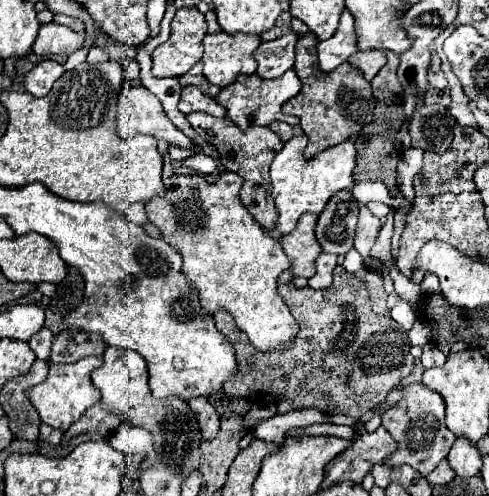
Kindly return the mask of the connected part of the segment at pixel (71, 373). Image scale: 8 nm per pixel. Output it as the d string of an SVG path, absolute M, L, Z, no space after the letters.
M88 356L88 358L69 364L51 363L48 378L28 392L28 398L32 400L44 424L66 432L76 420L80 420L80 416L88 408L92 408L100 400L100 392L92 386L92 380L90 380L92 370L100 368L100 364L102 364L102 358L98 356Z

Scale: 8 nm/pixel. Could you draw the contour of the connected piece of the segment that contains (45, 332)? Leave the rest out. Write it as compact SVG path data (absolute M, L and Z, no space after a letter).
M40 328L40 332L36 332L36 334L28 340L28 346L30 346L32 352L36 354L36 358L48 360L52 340L54 340L54 334L52 334L48 328Z

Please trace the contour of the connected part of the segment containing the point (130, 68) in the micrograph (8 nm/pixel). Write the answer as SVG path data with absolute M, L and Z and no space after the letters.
M126 58L120 62L122 68L128 75L136 82L136 84L141 84L139 79L140 67L136 60L131 58Z

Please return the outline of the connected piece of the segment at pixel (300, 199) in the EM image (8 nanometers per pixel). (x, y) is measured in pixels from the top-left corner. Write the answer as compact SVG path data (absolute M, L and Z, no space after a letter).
M294 136L290 138L282 150L276 154L272 166L270 166L270 178L272 178L272 196L278 210L278 226L276 230L280 234L288 234L296 220L304 212L320 214L324 204L330 200L330 196L338 190L348 190L350 184L354 184L354 166L356 166L356 148L352 140L344 140L342 144L336 144L332 148L326 148L312 160L306 160L302 150L306 146L306 138Z

